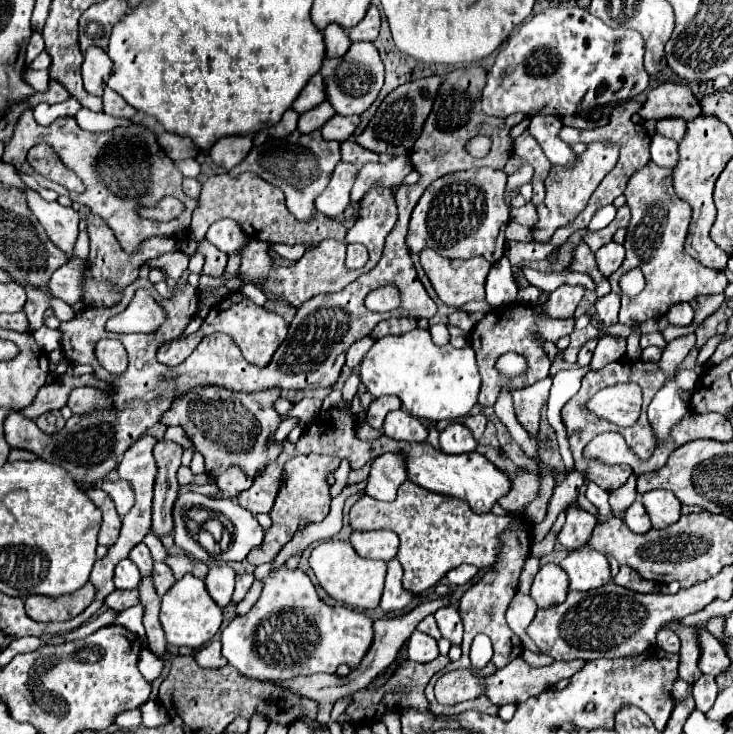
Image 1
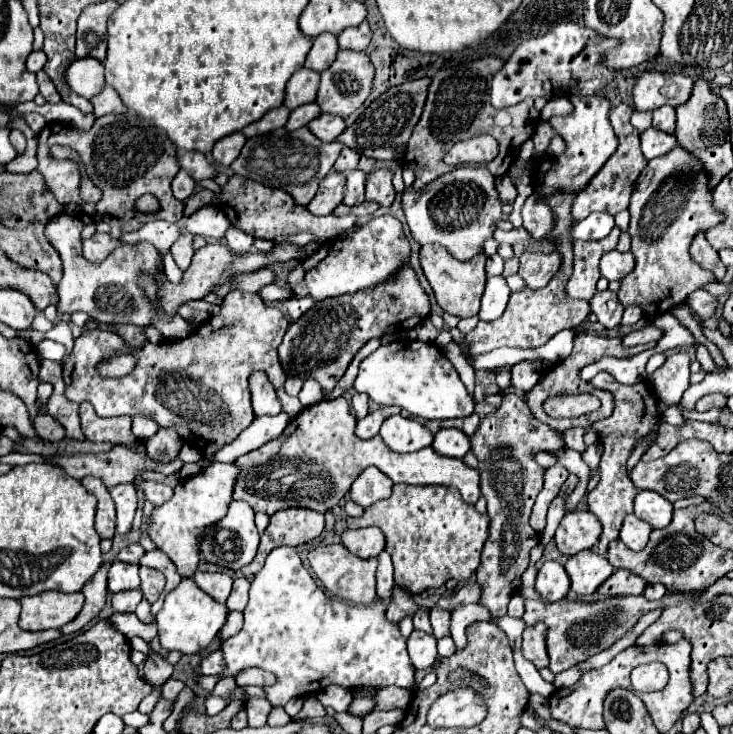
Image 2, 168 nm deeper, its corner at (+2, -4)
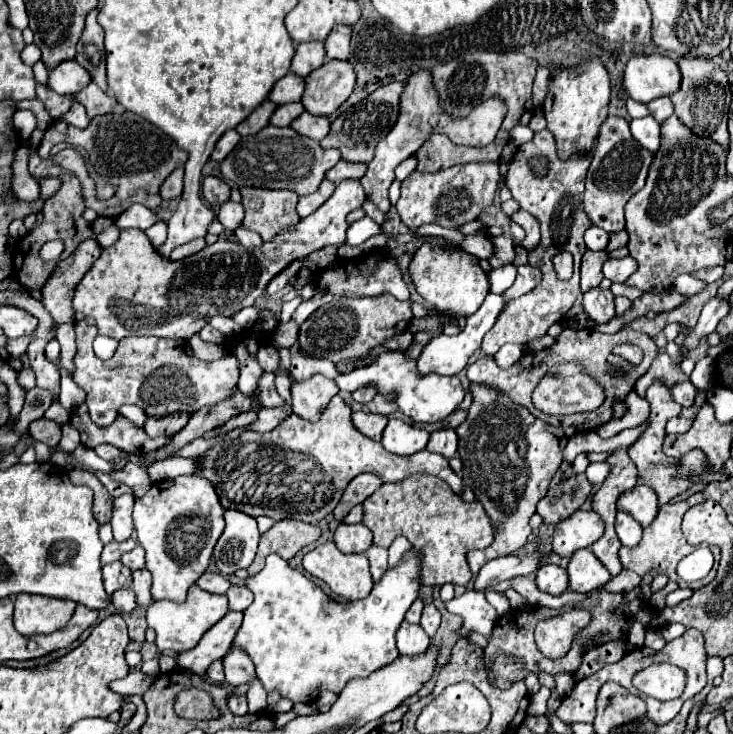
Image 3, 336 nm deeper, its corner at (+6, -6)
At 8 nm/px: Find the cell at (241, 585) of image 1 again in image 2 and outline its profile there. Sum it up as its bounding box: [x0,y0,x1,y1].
[226,577,250,611]

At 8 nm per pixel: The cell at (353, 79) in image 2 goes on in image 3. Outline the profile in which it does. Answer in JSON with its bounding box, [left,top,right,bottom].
[302,59,356,115]

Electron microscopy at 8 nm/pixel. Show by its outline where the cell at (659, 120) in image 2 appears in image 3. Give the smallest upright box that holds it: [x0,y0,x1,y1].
[648,97,674,123]

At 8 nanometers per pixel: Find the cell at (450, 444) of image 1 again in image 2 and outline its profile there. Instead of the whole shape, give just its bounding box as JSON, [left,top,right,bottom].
[432,429,470,459]

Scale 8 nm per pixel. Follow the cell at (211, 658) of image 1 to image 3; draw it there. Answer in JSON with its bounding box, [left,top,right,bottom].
[206,659,224,683]

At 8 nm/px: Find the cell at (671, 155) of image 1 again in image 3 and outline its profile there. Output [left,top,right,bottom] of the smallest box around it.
[630,115,660,153]

